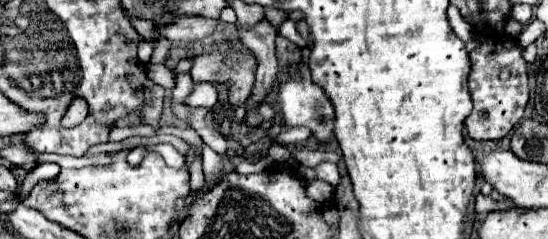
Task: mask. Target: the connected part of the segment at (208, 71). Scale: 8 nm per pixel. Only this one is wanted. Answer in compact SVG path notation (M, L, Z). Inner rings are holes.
M231 48L227 52L199 54L191 58L193 82L223 82L229 86L231 112L245 104L255 82L255 58L249 50Z

